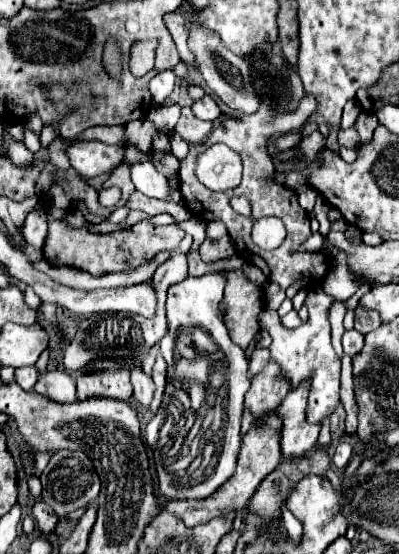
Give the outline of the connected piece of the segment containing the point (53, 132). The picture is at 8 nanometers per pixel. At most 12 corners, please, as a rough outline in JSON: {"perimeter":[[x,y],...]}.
{"perimeter":[[59,123],[43,125],[41,145],[47,147],[59,137]]}

